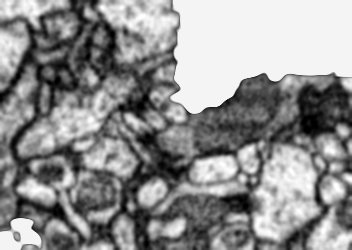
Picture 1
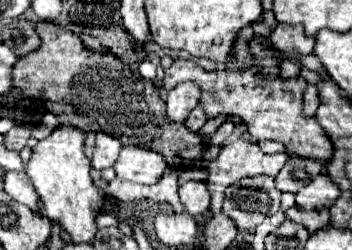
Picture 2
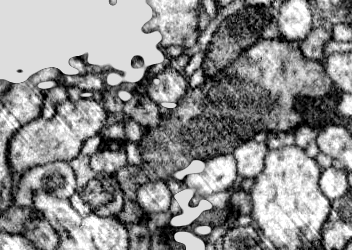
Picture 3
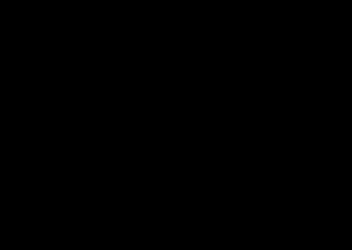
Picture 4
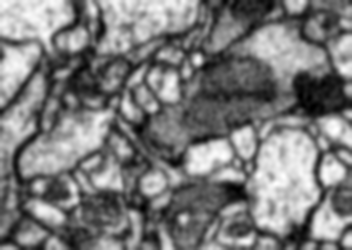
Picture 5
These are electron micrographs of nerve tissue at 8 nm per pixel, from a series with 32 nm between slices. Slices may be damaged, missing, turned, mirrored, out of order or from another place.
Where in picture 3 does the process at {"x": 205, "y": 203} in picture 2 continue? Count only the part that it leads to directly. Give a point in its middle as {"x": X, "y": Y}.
{"x": 155, "y": 198}

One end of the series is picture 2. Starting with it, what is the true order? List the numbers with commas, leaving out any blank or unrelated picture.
2, 1, 5, 3

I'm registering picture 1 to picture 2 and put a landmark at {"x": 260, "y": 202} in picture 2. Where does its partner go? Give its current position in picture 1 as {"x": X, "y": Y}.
{"x": 88, "y": 198}

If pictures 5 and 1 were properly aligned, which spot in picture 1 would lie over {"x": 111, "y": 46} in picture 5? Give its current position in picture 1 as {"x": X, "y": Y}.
{"x": 114, "y": 58}

